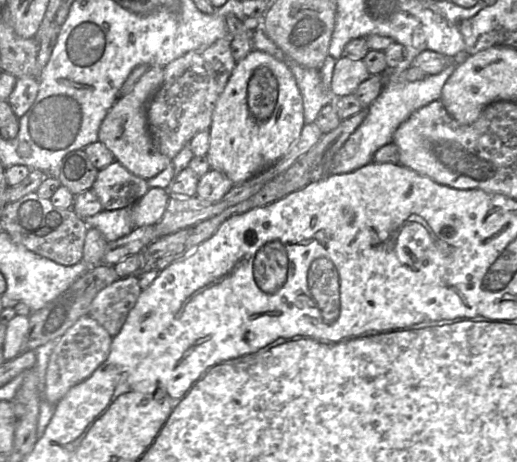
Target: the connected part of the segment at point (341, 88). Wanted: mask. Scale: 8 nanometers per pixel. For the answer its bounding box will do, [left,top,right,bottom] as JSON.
[330,54,369,98]

